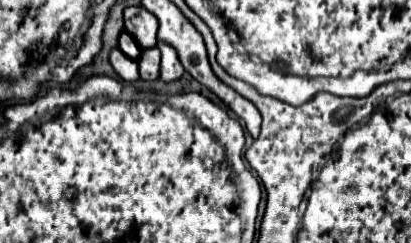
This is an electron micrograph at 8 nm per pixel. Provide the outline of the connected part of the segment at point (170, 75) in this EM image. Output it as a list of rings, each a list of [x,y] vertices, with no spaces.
[[[157,41],[157,49],[161,51],[161,69],[159,69],[159,77],[163,81],[175,81],[183,75],[183,65],[177,57],[177,53],[173,53],[171,45],[165,45],[165,41]]]

